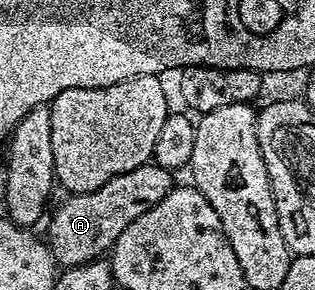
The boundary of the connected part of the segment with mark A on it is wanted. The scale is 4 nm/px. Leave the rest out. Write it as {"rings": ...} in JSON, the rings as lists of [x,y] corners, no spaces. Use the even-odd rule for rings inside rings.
{"rings":[[[151,162],[136,166],[136,170],[128,170],[128,174],[120,174],[91,192],[67,195],[65,197],[67,200],[55,210],[54,217],[50,220],[48,247],[55,265],[61,266],[63,269],[75,268],[81,264],[89,264],[91,260],[105,257],[114,247],[116,238],[120,238],[120,234],[124,234],[124,230],[128,226],[132,226],[132,222],[136,222],[136,218],[140,218],[140,214],[152,210],[152,206],[156,206],[156,202],[163,200],[175,188],[176,180],[174,179],[176,179],[175,173]]]}

